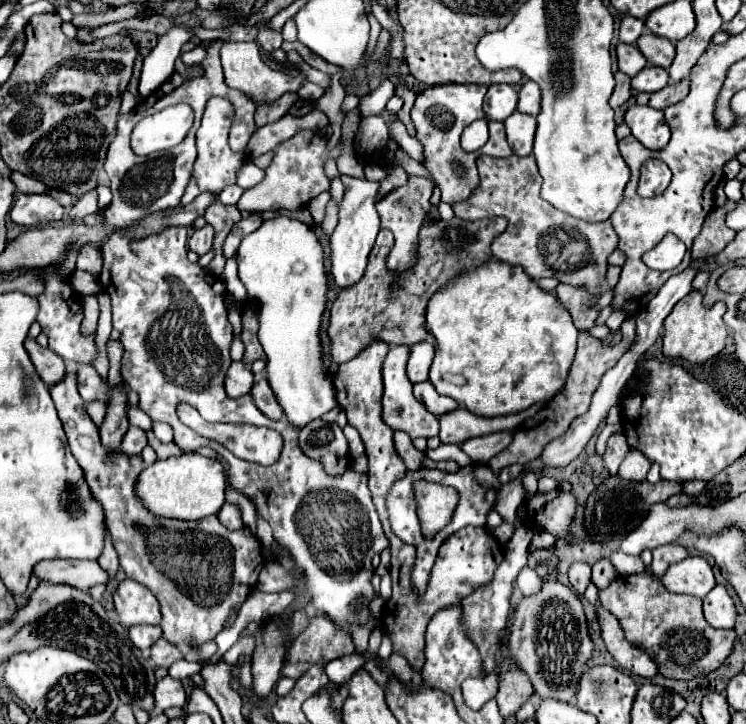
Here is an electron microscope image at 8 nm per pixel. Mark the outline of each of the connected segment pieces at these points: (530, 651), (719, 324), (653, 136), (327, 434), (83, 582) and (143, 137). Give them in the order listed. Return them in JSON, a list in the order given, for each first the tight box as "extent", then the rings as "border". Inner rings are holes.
[{"extent":[508,581,592,701],"border":[[[544,581],[542,591],[534,597],[524,597],[510,615],[512,635],[508,649],[512,657],[530,675],[534,691],[540,697],[554,697],[570,701],[576,693],[576,683],[592,655],[592,641],[588,637],[582,601],[574,591],[558,581]]]},{"extent":[662,291,728,363],"border":[[[702,291],[688,293],[688,297],[684,297],[684,301],[680,301],[680,305],[676,305],[676,309],[672,309],[672,313],[664,321],[664,337],[662,337],[664,355],[668,359],[680,357],[690,363],[704,363],[706,359],[718,355],[724,349],[728,337],[728,329],[722,319],[724,313],[726,313],[724,303],[714,303],[712,307],[708,307],[704,305]]]},{"extent":[624,105,670,151],"border":[[[630,105],[624,123],[630,127],[632,135],[652,151],[660,151],[670,141],[670,129],[664,121],[664,113],[652,107]]]},{"extent":[298,419,350,477],"border":[[[320,419],[310,421],[300,429],[298,439],[302,453],[314,461],[320,461],[328,475],[340,477],[346,469],[350,469],[350,447],[336,423],[324,423]]]},{"extent":[34,561,110,589],"border":[[[40,561],[34,567],[40,581],[68,583],[76,589],[90,589],[98,583],[108,583],[110,575],[98,565],[98,561]]]},{"extent":[131,104,194,156],"border":[[[188,104],[167,107],[137,123],[131,134],[131,148],[140,156],[166,151],[183,141],[192,121],[194,113]]]}]

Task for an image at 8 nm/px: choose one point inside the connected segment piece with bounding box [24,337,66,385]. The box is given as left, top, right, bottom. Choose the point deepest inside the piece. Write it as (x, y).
(50, 367)

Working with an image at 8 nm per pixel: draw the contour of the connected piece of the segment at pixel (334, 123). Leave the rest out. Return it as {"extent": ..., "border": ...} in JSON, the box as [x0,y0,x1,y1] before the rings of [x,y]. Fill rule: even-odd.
{"extent":[316,73,346,149],"border":[[[336,73],[330,79],[329,89],[316,101],[316,106],[328,117],[333,134],[328,141],[328,147],[332,149],[337,145],[342,136],[341,126],[346,116],[346,112],[341,109],[346,92],[340,83],[342,74]]]}

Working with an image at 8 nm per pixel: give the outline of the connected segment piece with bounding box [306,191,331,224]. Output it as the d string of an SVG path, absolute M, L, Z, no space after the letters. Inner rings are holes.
M326 191L312 199L312 201L310 201L308 205L306 205L315 223L322 223L325 217L326 205L330 201L330 199L331 195L329 194L329 191Z

